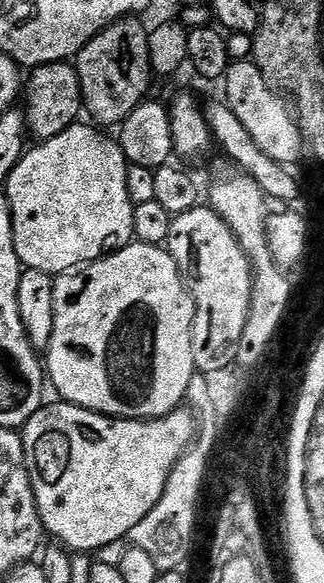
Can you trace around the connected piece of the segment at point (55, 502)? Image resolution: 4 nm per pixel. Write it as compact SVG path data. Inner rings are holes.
M47 404L28 419L21 430L28 475L36 495L36 507L43 530L57 544L82 555L102 549L121 537L130 537L132 530L160 503L164 487L183 453L196 437L196 417L189 408L179 407L167 417L148 421L128 421L124 417L106 417L81 409L78 405Z

